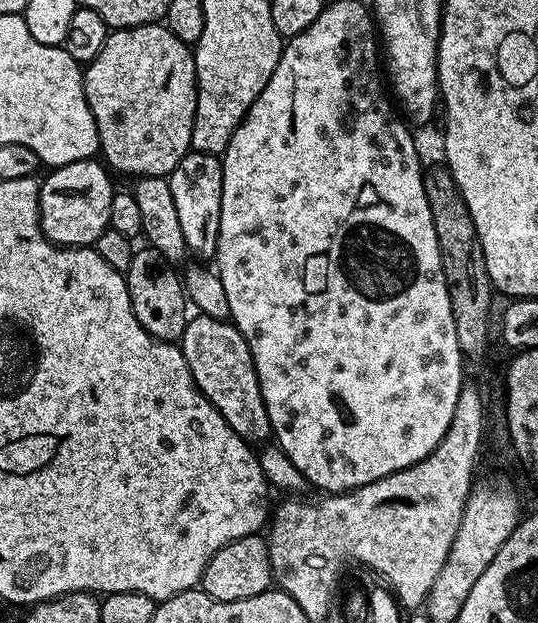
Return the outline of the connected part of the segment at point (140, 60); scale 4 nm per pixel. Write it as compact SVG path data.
M151 22L128 30L112 30L102 52L82 70L86 104L94 116L100 141L99 153L113 171L144 177L165 177L192 150L196 115L196 55L187 42L178 40L167 25Z

